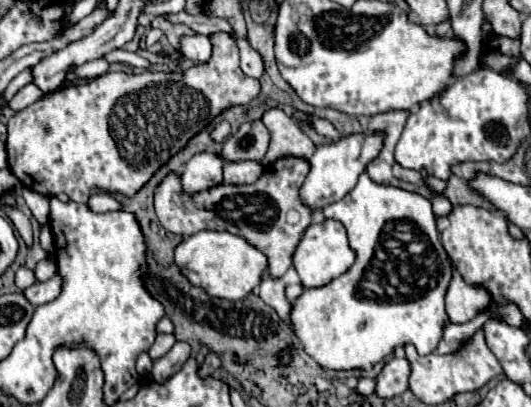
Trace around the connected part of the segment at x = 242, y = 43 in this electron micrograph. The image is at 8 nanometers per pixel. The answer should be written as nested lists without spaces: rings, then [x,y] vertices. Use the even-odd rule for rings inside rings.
[[[233,31],[229,33],[231,37],[235,37],[235,43],[239,45],[239,51],[241,51],[241,57],[243,57],[243,67],[253,67],[253,65],[261,65],[261,55],[241,37],[237,37]]]

